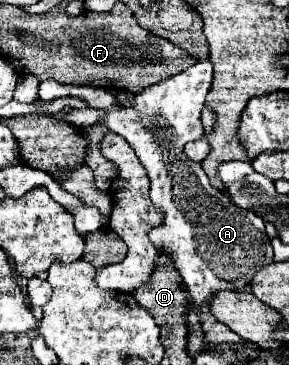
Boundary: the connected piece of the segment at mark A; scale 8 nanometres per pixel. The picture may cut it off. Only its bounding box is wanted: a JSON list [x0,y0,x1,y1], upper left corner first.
[41,60,273,348]

